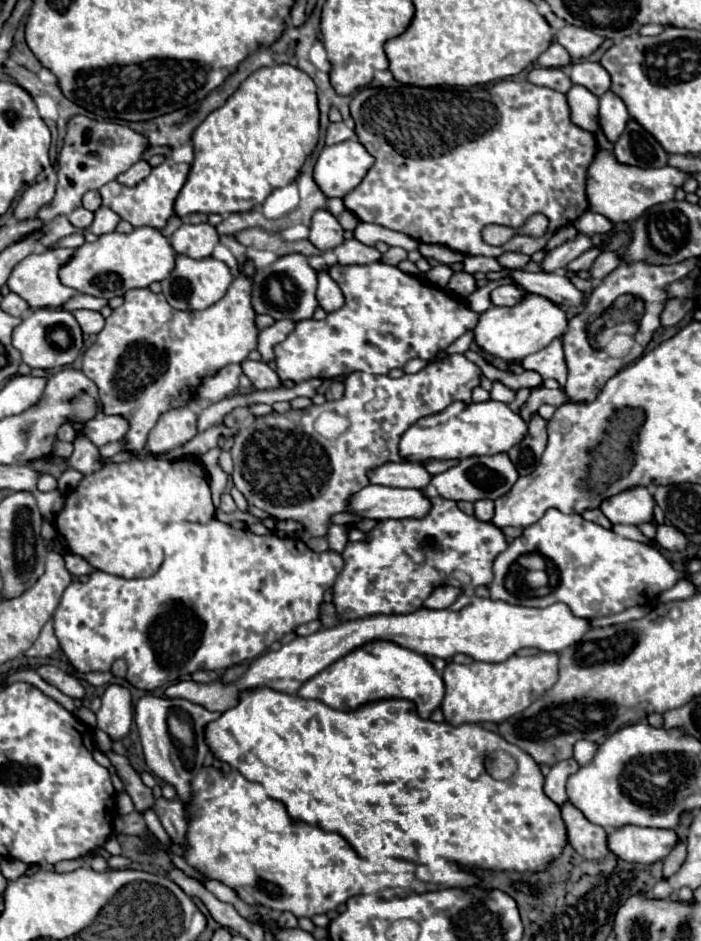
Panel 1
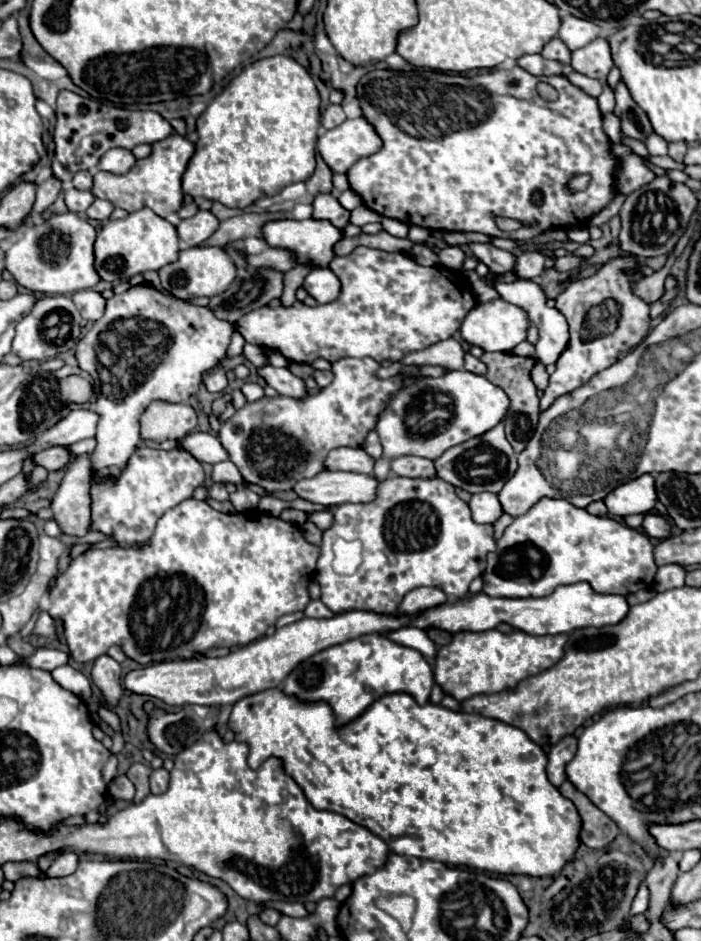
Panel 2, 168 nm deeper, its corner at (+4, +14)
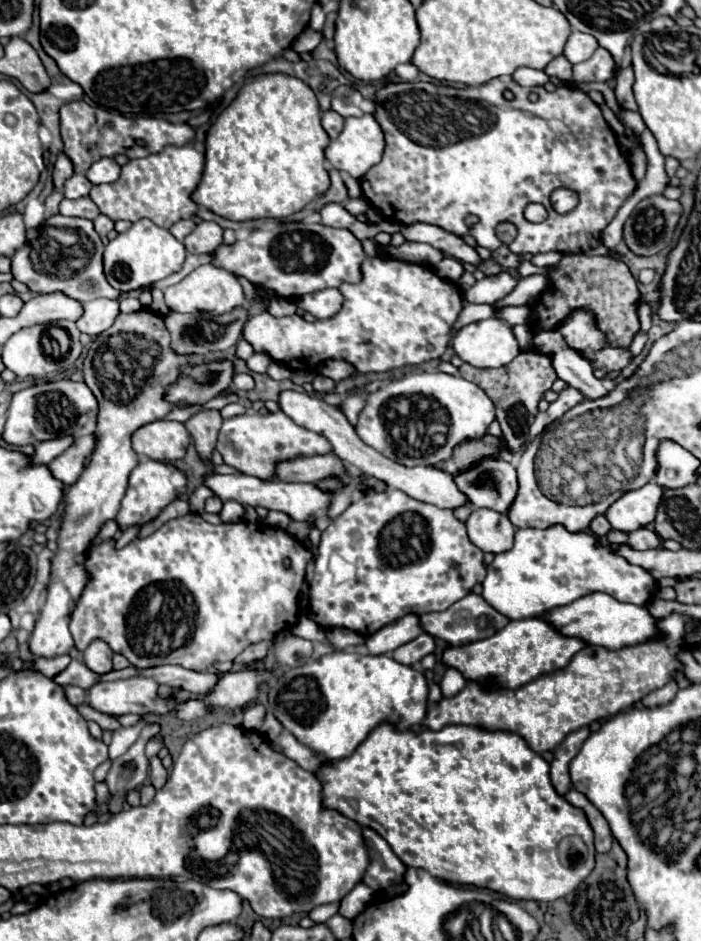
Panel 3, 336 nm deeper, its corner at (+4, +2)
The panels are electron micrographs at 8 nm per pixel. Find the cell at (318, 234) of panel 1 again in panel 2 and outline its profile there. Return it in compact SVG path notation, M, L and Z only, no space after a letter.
M332 193L318 195L312 205L314 205L314 213L312 213L314 219L328 219L328 221L332 221L332 225L336 225L340 229L350 223L350 211L344 209Z

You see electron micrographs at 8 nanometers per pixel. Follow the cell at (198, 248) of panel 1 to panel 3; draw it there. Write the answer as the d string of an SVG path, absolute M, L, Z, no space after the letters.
M202 221L196 229L184 239L188 253L212 253L222 245L222 227L214 221Z

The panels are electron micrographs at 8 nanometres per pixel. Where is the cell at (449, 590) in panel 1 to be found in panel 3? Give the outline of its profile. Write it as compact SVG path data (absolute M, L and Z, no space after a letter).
M408 613L402 619L382 627L378 633L370 635L366 639L366 649L372 655L390 653L390 651L398 649L400 645L406 645L406 643L414 641L422 631L424 629L420 625L420 615L418 613Z

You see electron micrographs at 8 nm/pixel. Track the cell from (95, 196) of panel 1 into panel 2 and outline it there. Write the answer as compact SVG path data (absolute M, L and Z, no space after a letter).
M78 171L78 173L72 177L72 185L74 185L76 189L90 191L90 189L92 189L92 175L90 175L90 171Z

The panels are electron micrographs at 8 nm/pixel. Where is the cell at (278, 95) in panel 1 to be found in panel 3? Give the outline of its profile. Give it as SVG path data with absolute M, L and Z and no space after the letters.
M262 73L262 75L254 75L250 77L244 87L238 91L238 95L234 97L234 101L220 111L220 115L216 117L216 121L212 123L208 135L206 135L206 167L202 173L202 181L198 183L196 191L192 193L192 201L214 211L220 217L226 217L230 221L248 221L248 219L260 219L260 217L288 217L296 211L300 211L306 203L310 203L314 197L322 195L328 185L330 185L330 177L324 169L324 149L328 145L328 135L320 125L320 107L318 101L314 97L314 91L304 83L298 81L298 77L290 77L284 73Z

